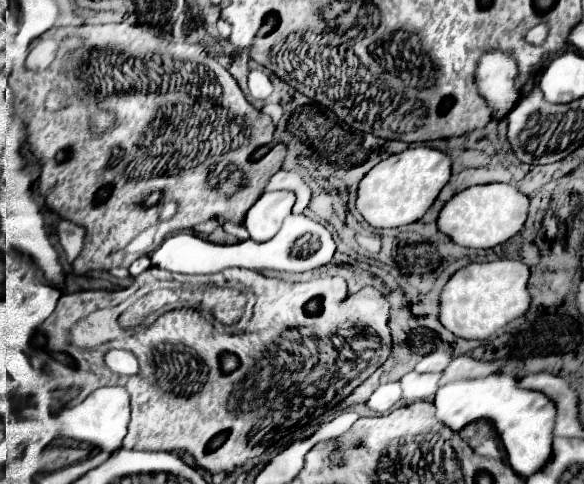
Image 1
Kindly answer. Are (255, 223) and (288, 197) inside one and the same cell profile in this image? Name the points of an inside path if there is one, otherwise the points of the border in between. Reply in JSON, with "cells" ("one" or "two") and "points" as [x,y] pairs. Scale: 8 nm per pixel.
{"cells":"one","points":[[272,214]]}

